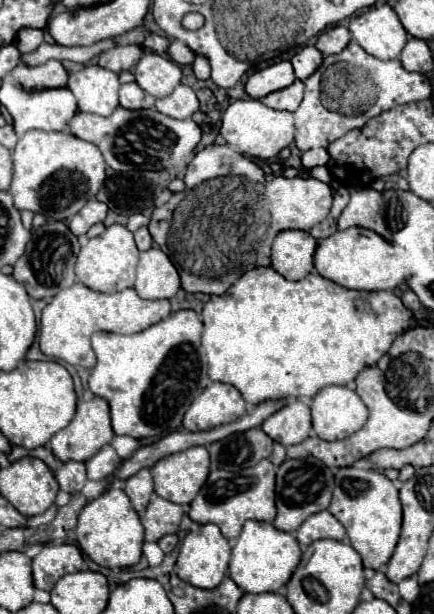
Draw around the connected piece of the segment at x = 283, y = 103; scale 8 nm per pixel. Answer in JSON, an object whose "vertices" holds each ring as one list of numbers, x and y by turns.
{"vertices":[[294,81,290,87,280,89,276,93,270,93,268,97,260,99,264,105,272,107,272,109,284,109,284,111,296,111,298,105,302,103,304,97,304,85,302,81]]}

